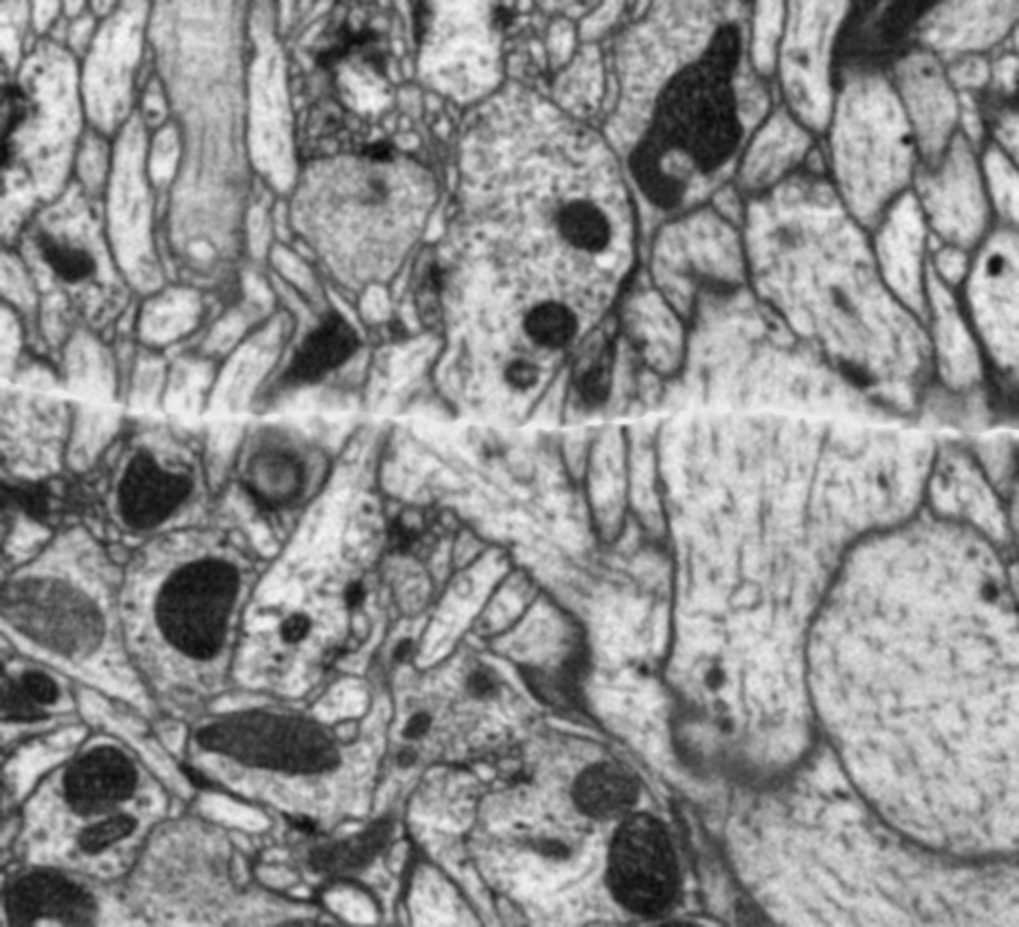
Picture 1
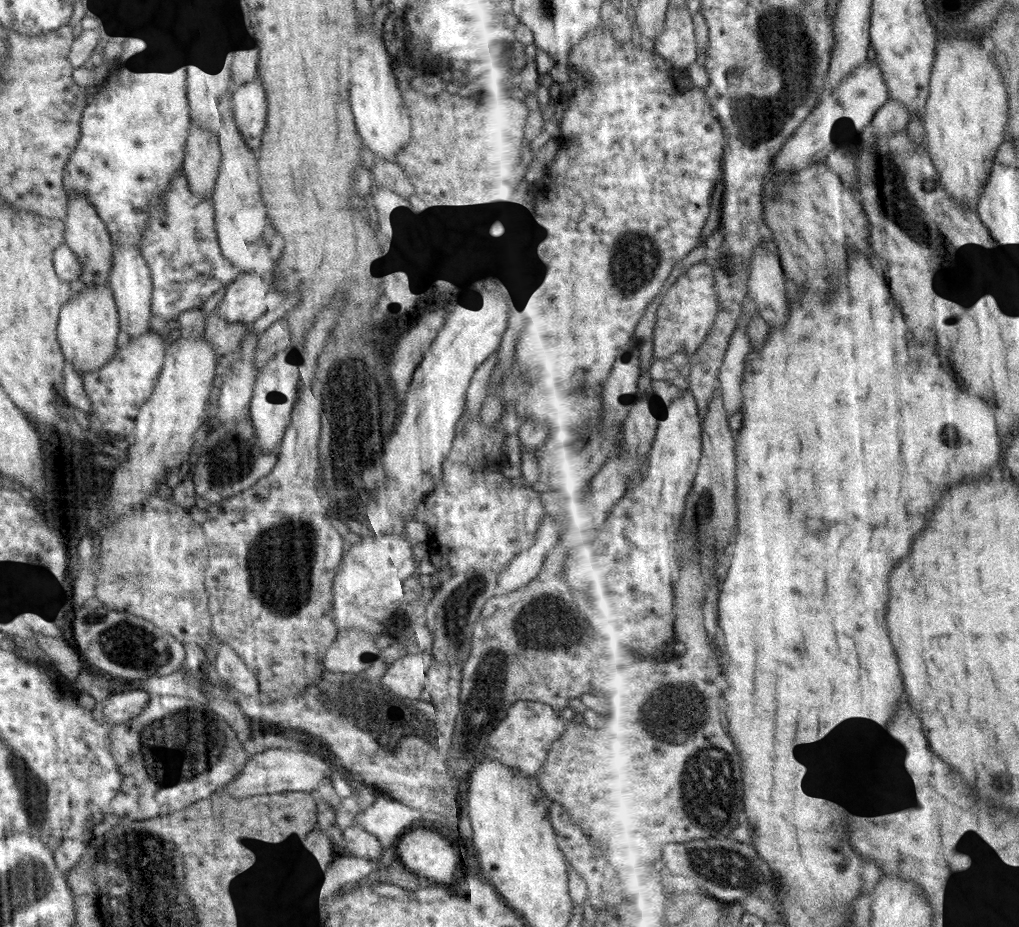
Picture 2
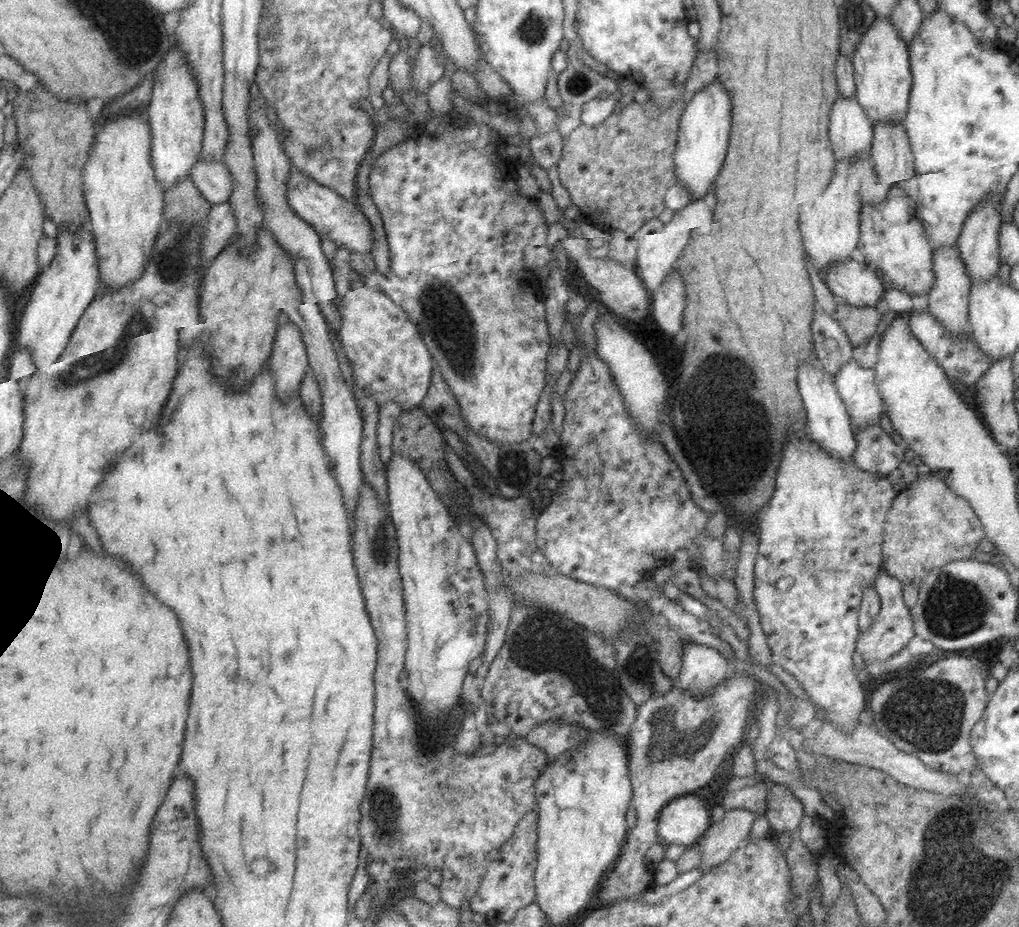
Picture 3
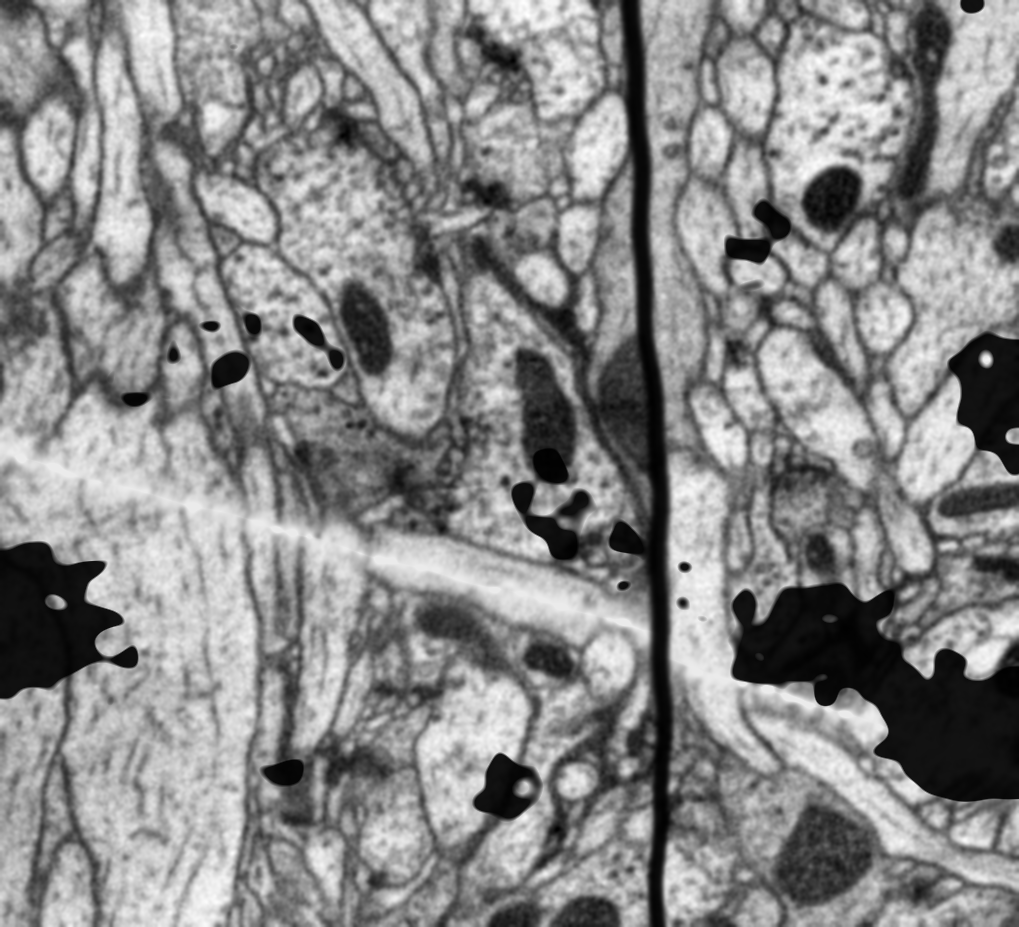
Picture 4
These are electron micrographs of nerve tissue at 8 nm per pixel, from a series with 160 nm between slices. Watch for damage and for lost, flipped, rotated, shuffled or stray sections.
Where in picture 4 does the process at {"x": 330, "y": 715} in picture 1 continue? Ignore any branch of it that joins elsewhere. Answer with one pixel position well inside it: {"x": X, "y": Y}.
{"x": 609, "y": 665}

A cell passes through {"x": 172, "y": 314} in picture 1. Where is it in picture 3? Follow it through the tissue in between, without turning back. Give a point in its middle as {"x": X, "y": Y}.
{"x": 850, "y": 281}

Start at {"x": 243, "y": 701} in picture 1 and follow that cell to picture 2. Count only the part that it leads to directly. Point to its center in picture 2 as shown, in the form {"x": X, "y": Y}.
{"x": 353, "y": 650}

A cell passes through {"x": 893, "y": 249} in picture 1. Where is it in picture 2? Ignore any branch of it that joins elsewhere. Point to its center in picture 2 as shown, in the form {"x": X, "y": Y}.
{"x": 1002, "y": 205}

